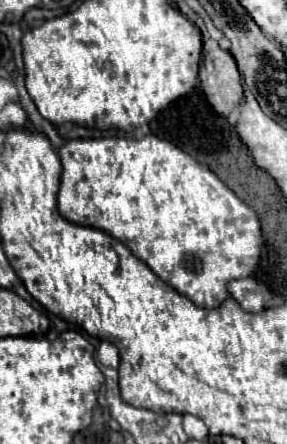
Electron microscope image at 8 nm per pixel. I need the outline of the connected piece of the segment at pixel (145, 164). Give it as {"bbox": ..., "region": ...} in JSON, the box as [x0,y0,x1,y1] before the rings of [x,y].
{"bbox":[58,134,262,306],"region":[[[148,134],[140,140],[136,138],[92,138],[92,140],[68,140],[58,150],[60,162],[62,162],[62,178],[60,178],[60,192],[58,192],[58,212],[80,226],[92,226],[98,230],[108,232],[112,238],[122,242],[138,260],[142,260],[162,282],[166,282],[170,288],[174,288],[178,294],[192,300],[196,306],[220,306],[224,298],[228,298],[226,284],[236,278],[252,276],[258,260],[260,260],[260,248],[262,248],[262,236],[260,236],[260,222],[252,208],[248,208],[208,166],[198,164],[196,158],[182,152],[176,144],[158,138],[154,134]]]}

